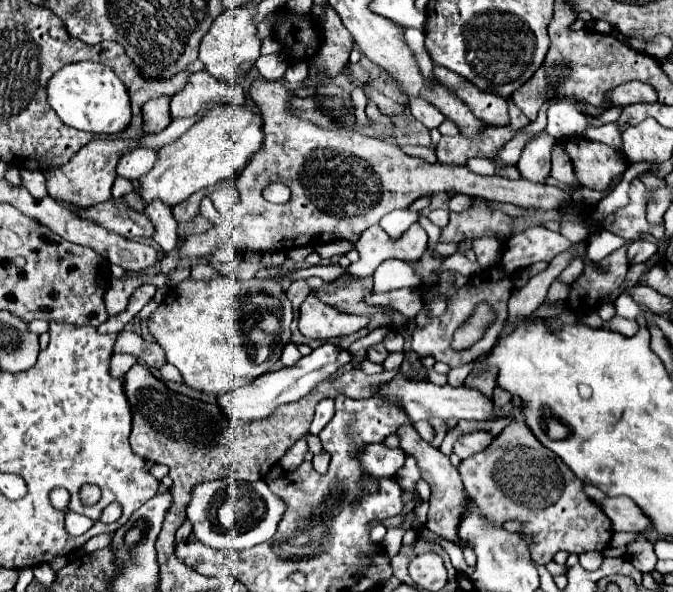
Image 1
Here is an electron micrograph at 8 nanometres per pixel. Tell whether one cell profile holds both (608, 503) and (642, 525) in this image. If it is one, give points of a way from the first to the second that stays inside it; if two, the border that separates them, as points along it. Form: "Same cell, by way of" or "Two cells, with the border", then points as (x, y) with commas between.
Same cell, by way of (625, 509)

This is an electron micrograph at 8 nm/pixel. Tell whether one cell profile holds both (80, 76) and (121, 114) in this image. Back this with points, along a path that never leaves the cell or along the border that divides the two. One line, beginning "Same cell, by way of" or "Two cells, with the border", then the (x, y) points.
Same cell, by way of (101, 95)

